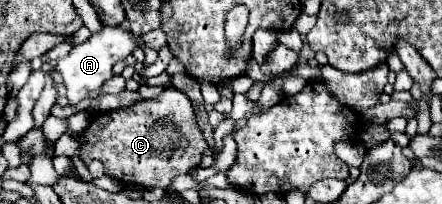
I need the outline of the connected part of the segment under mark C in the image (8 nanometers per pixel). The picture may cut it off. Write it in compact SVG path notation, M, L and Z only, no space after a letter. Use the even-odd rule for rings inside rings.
M166 87L158 97L138 101L108 113L92 115L88 129L70 133L80 145L80 159L88 167L94 159L104 165L104 173L124 185L168 187L176 175L198 167L208 147L204 135L194 119L190 99L174 87ZM150 179L150 187L144 183Z

